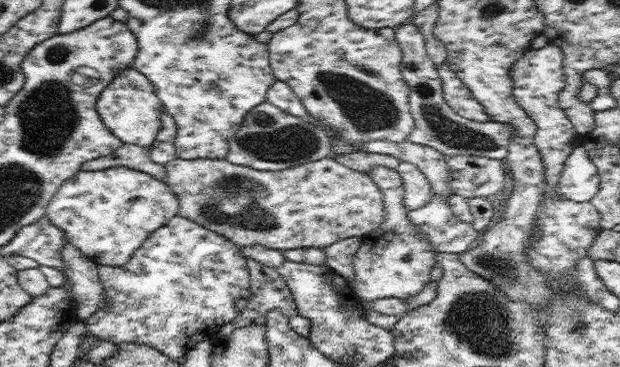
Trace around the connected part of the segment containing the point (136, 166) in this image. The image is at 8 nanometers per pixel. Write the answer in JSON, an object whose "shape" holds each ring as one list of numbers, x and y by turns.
{"shape":[[123,143,115,152,108,154,108,156,85,162,81,168,82,171,89,172,125,166,126,168,145,172,153,176,153,178,165,182,167,172,164,166,155,164,155,162,152,162,150,159,150,150,147,149,147,147]]}

